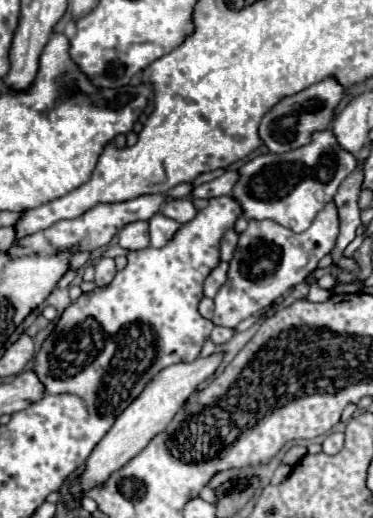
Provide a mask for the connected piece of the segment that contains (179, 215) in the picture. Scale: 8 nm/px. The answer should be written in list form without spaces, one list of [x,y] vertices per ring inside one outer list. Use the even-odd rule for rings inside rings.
[[[179,198],[179,200],[171,200],[167,202],[161,212],[167,216],[167,218],[173,218],[175,222],[179,224],[185,224],[189,220],[195,218],[197,214],[197,208],[193,206],[193,200],[191,198]]]

